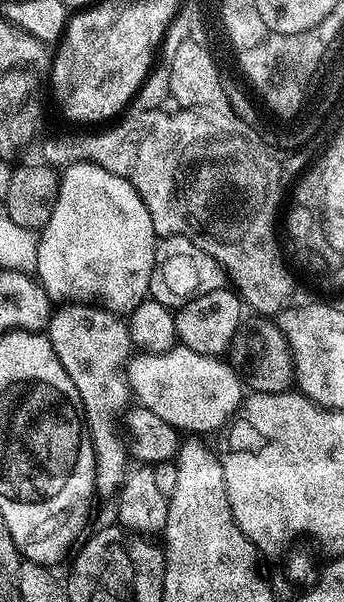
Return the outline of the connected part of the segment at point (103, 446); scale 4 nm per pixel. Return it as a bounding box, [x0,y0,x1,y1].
[48,303,131,495]

